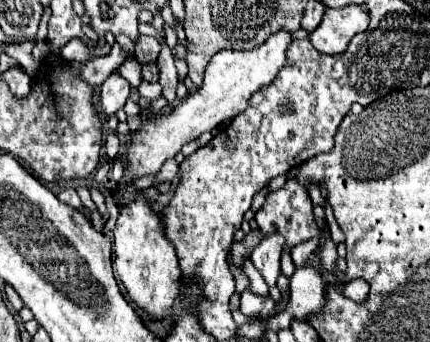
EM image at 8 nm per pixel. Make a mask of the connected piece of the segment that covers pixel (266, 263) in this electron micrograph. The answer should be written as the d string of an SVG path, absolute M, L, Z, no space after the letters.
M271 235L269 239L263 239L261 245L257 245L251 255L251 263L257 267L257 271L263 275L269 287L275 287L281 275L279 257L281 257L281 235Z

